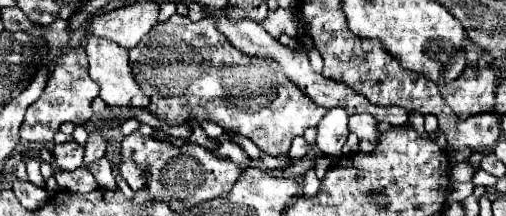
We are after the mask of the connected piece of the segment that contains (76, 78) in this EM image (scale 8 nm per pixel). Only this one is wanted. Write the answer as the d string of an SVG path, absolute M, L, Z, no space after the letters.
M86 37L80 41L78 47L70 49L66 55L62 55L56 61L54 71L50 73L48 85L44 87L40 99L32 103L26 111L22 129L20 129L20 141L22 143L48 143L56 135L62 123L70 121L74 125L84 125L92 117L92 101L98 97L100 87L90 79L88 75L88 61L86 61L86 51L84 51Z

